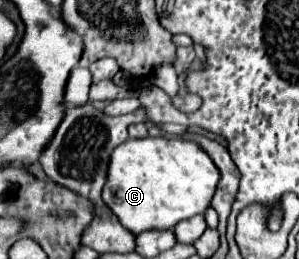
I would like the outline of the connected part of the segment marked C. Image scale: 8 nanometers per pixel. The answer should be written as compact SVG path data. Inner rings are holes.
M128 139L114 149L102 199L120 223L134 235L150 229L172 229L176 223L204 213L210 207L220 171L208 153L186 139Z

